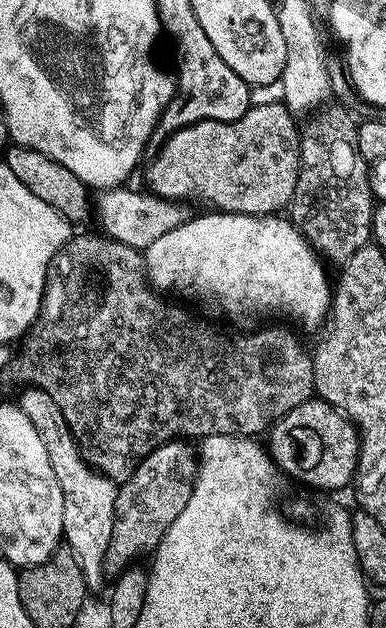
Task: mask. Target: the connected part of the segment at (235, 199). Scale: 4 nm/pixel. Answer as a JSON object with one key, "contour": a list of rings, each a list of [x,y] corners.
{"contour":[[[281,102],[254,104],[247,109],[238,120],[200,120],[191,126],[181,128],[177,132],[172,132],[170,136],[164,137],[161,149],[157,152],[157,157],[149,164],[149,185],[148,191],[155,196],[161,196],[163,199],[192,202],[198,200],[201,204],[209,204],[210,209],[219,212],[238,212],[248,216],[272,216],[280,213],[288,205],[289,199],[293,197],[295,182],[299,178],[301,169],[301,138],[302,133],[297,128],[295,116]]]}

